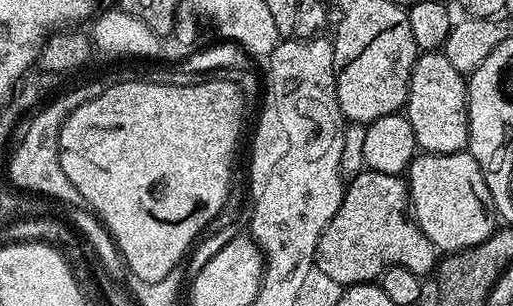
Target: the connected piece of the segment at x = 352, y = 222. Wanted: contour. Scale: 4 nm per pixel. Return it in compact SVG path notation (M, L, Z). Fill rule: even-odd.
M367 169L353 175L336 216L317 241L317 248L322 248L322 242L330 242L330 250L334 250L334 274L330 274L326 266L317 271L344 288L374 282L387 266L406 267L419 276L431 273L437 267L438 251L407 214L408 205L409 185L403 177ZM338 226L342 226L342 230L338 230ZM338 254L342 254L342 266L338 266Z

